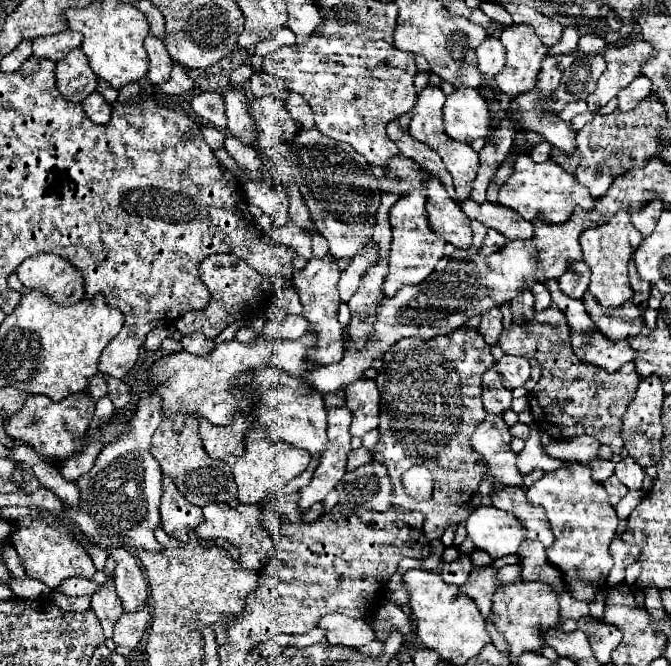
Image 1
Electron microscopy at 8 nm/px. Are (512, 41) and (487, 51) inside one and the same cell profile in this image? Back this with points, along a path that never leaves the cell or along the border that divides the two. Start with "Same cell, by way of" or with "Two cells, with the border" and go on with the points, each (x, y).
Two cells, with the border (491, 82), (492, 78), (505, 68), (506, 63), (506, 53), (498, 36)

